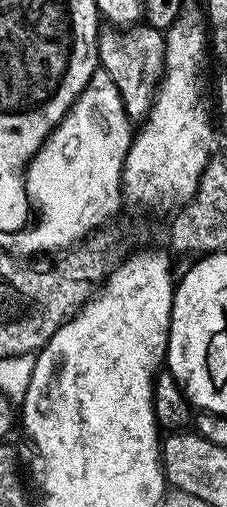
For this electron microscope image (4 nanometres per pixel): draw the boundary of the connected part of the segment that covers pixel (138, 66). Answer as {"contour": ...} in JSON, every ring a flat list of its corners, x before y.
{"contour":[[117,26,102,27,97,37,97,59,103,71,115,82,130,121,144,120,165,74,165,32,148,26,129,26,124,30]]}

